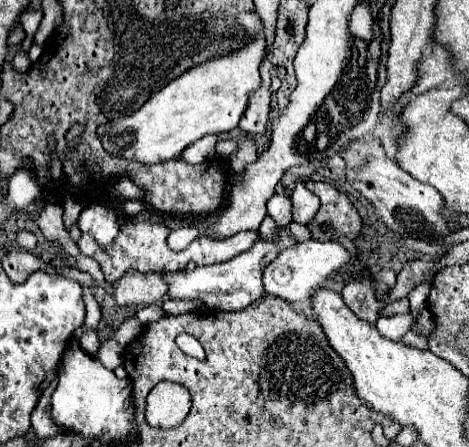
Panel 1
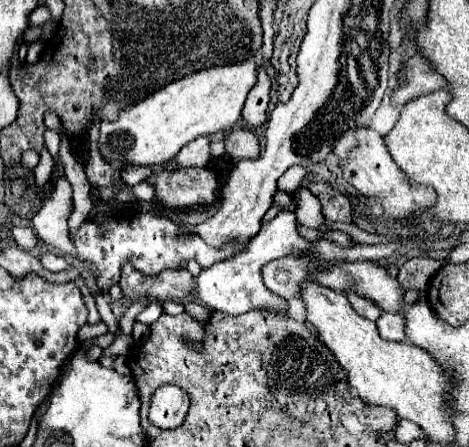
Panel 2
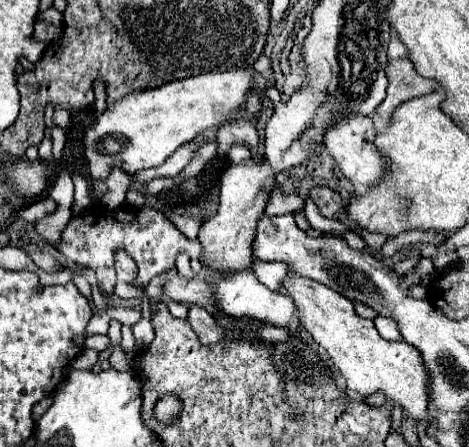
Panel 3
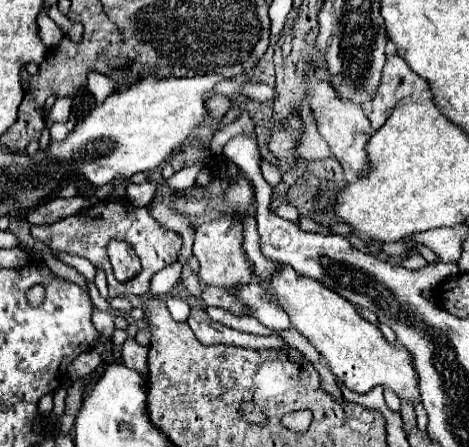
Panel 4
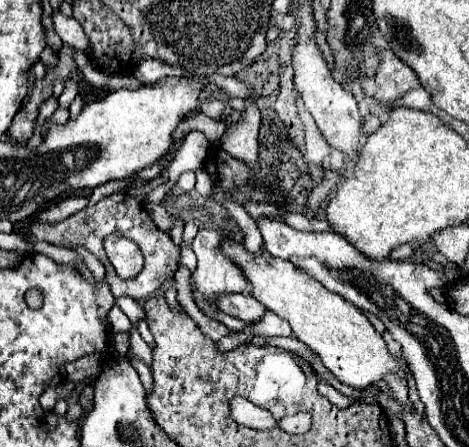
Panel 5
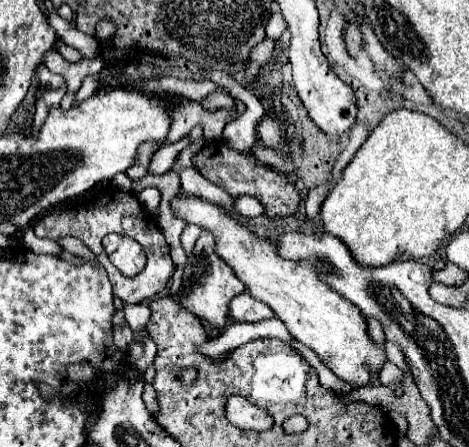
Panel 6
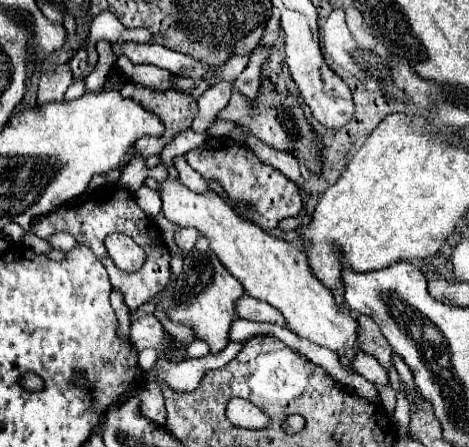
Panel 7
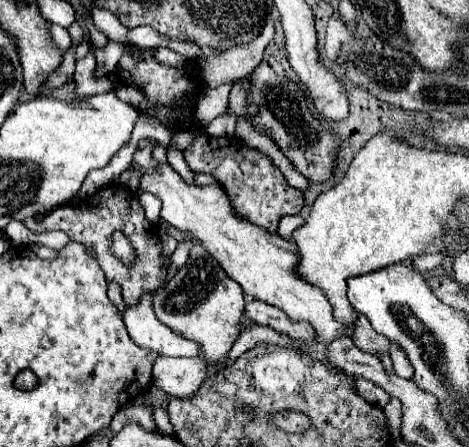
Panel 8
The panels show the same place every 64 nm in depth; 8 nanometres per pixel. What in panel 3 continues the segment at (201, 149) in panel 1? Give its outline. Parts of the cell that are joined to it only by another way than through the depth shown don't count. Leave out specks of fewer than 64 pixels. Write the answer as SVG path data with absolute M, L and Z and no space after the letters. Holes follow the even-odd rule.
M188 142L188 144L184 144L182 148L178 148L162 166L136 172L136 174L132 174L132 180L136 180L136 182L148 182L148 180L152 180L152 178L176 176L176 174L196 156L196 152L198 152L198 144Z

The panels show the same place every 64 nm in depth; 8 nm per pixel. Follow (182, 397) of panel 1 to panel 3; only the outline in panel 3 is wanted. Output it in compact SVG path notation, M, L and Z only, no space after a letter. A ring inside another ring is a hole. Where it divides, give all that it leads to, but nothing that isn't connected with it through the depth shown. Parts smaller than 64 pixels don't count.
M164 396L164 398L156 404L156 406L158 406L158 408L156 408L156 418L162 420L162 422L174 420L176 412L180 410L178 404L180 404L180 400L176 400L174 396Z

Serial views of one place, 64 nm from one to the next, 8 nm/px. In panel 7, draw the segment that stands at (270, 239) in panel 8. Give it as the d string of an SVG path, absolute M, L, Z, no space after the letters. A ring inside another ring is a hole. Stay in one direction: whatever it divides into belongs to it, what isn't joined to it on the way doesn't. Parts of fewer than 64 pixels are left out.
M168 176L158 186L158 194L162 198L164 218L178 224L180 228L196 228L200 236L208 238L212 252L218 256L224 268L244 286L248 296L264 300L280 310L288 322L288 328L298 336L326 346L336 354L342 352L340 364L350 370L348 362L352 362L354 354L360 350L356 346L358 324L352 318L352 312L348 308L340 310L334 302L332 292L312 276L306 254L300 252L298 246L270 236L260 226L244 220L216 192L198 194L188 190L180 180Z

